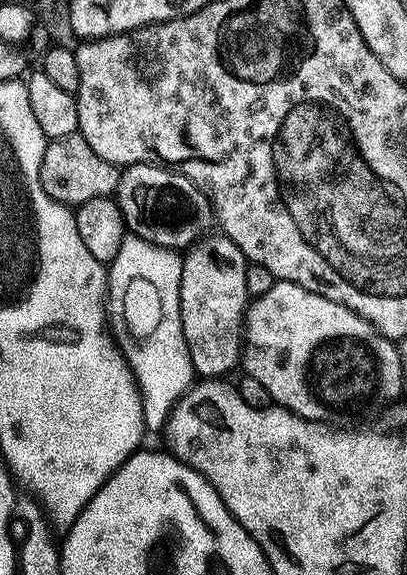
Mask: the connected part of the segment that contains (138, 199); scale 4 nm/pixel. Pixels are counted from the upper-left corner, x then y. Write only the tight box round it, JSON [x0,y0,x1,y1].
[114,161,214,250]

